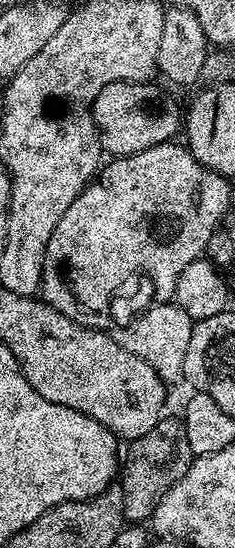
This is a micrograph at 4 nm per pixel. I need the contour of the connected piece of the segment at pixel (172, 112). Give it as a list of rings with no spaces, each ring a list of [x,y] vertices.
[[[153,81],[113,82],[108,84],[108,88],[100,88],[100,96],[96,96],[92,113],[94,126],[98,129],[98,139],[107,155],[121,156],[144,152],[156,144],[164,144],[179,137],[180,129],[184,124],[183,107],[178,107],[178,102],[172,95],[165,94],[160,87],[154,85]]]

